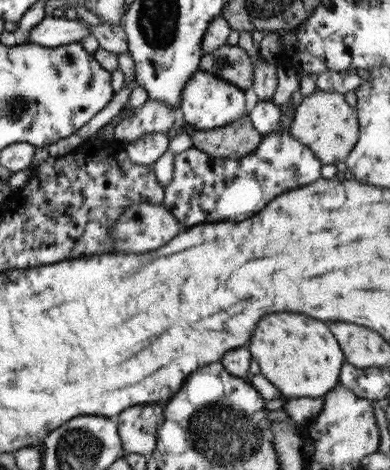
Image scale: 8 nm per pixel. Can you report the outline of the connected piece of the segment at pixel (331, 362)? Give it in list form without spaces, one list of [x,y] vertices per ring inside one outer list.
[[[294,313],[266,315],[258,323],[248,349],[251,357],[260,363],[262,375],[270,379],[286,399],[325,396],[339,384],[341,368],[346,364],[338,341],[326,323]]]

